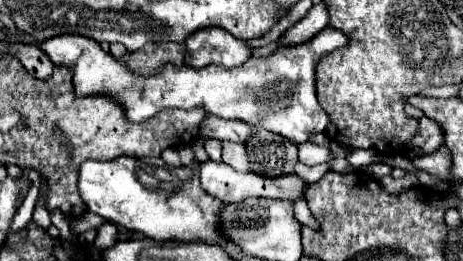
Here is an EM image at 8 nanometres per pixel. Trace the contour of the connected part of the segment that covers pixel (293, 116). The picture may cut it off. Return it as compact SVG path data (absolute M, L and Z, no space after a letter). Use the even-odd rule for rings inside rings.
M327 27L307 41L307 45L279 47L267 57L251 57L235 69L225 71L217 65L207 65L203 69L167 65L159 75L147 79L133 75L121 61L105 53L97 41L91 41L83 35L59 35L41 43L41 49L55 65L67 65L73 71L77 95L111 95L123 105L127 119L133 123L147 121L167 107L203 107L209 115L217 115L221 119L239 119L279 133L295 143L305 143L311 133L323 131L329 123L329 115L317 101L315 65L325 53L345 47L347 43L349 37L343 31Z

